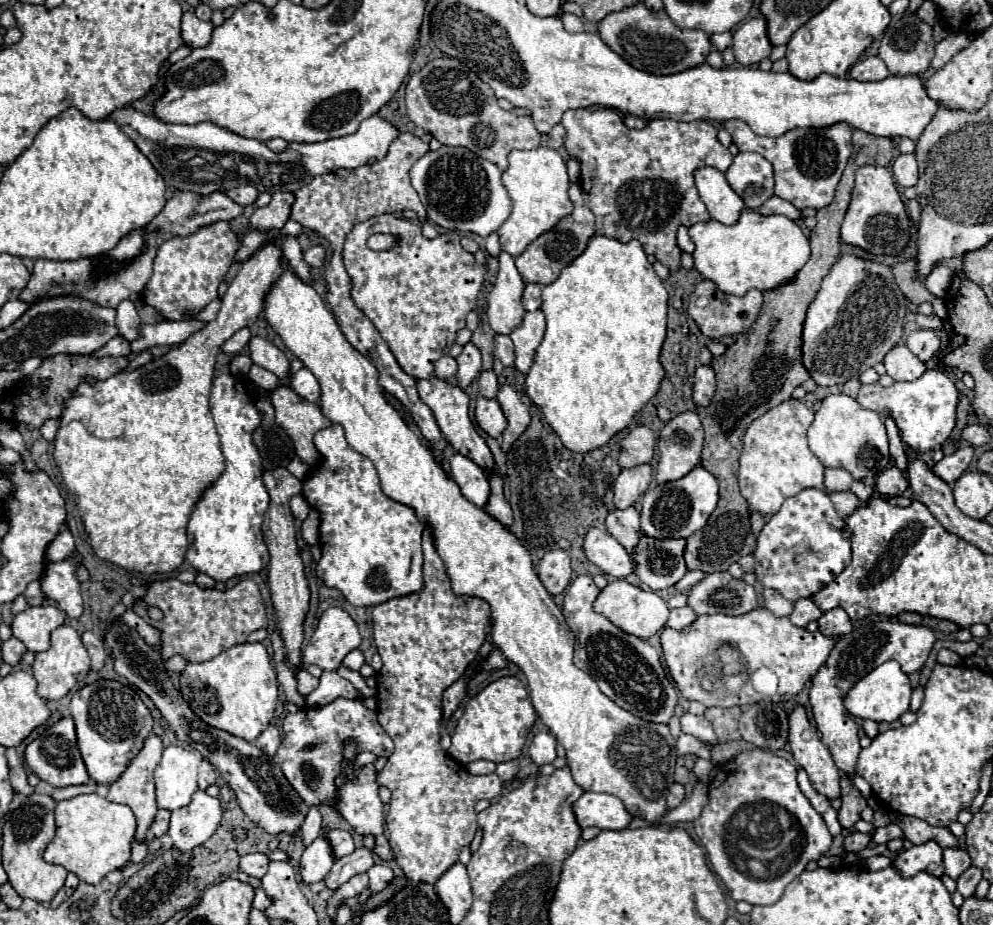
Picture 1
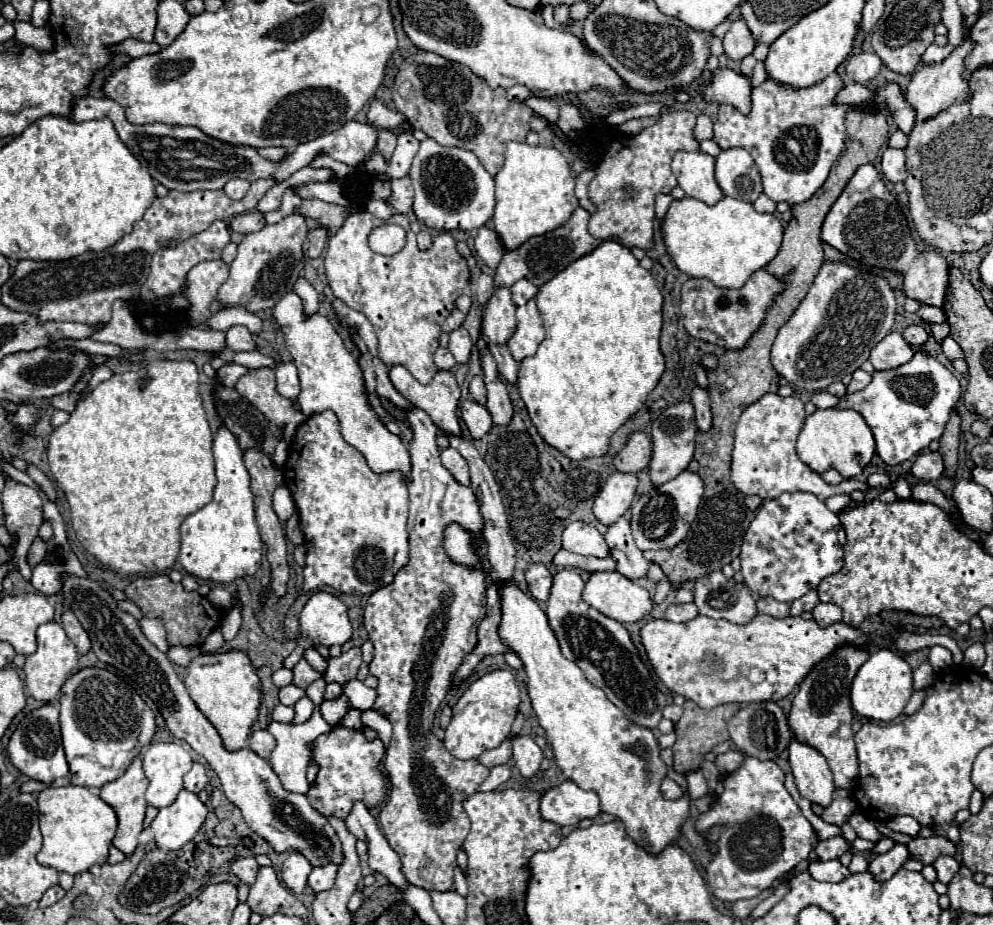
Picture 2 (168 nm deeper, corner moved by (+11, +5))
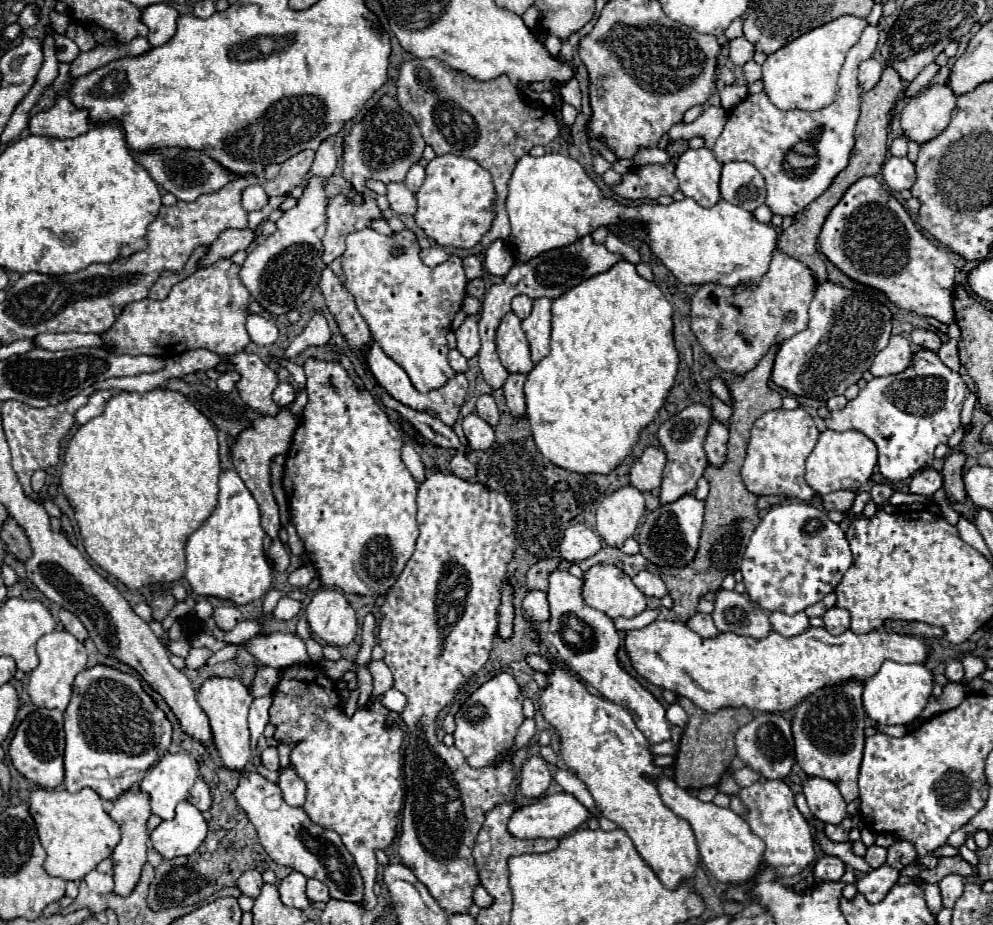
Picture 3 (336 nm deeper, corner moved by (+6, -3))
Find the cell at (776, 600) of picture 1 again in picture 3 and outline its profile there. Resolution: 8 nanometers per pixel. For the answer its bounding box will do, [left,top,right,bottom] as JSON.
[770,613,810,637]

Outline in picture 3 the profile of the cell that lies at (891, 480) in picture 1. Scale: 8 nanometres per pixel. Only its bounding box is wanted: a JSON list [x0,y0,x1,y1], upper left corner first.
[870,483,892,507]

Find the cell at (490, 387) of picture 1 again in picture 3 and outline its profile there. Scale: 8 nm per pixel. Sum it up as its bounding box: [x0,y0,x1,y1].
[476,395,500,427]

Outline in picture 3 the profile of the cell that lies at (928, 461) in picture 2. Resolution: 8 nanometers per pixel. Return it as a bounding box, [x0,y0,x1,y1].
[910,469,942,497]

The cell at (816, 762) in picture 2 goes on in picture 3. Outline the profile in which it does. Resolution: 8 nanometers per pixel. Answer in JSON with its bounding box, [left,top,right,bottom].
[804,777,846,825]

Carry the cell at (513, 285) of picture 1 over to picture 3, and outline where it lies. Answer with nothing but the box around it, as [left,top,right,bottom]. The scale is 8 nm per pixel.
[496,311,534,375]

